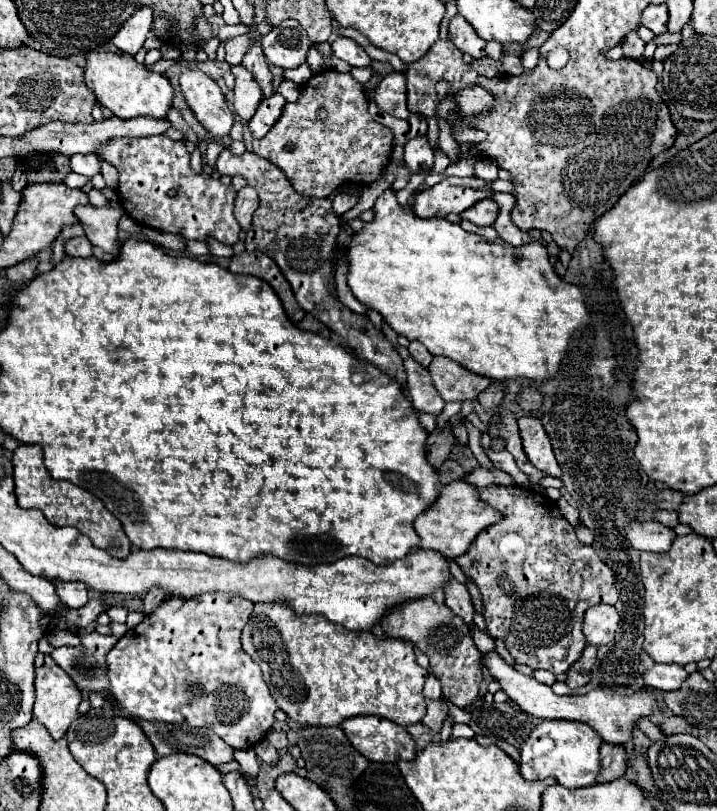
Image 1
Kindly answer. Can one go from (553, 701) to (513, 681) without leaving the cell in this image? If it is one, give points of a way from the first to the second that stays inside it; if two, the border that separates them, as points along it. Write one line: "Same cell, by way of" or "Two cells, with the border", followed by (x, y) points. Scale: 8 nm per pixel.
Same cell, by way of (533, 690)

